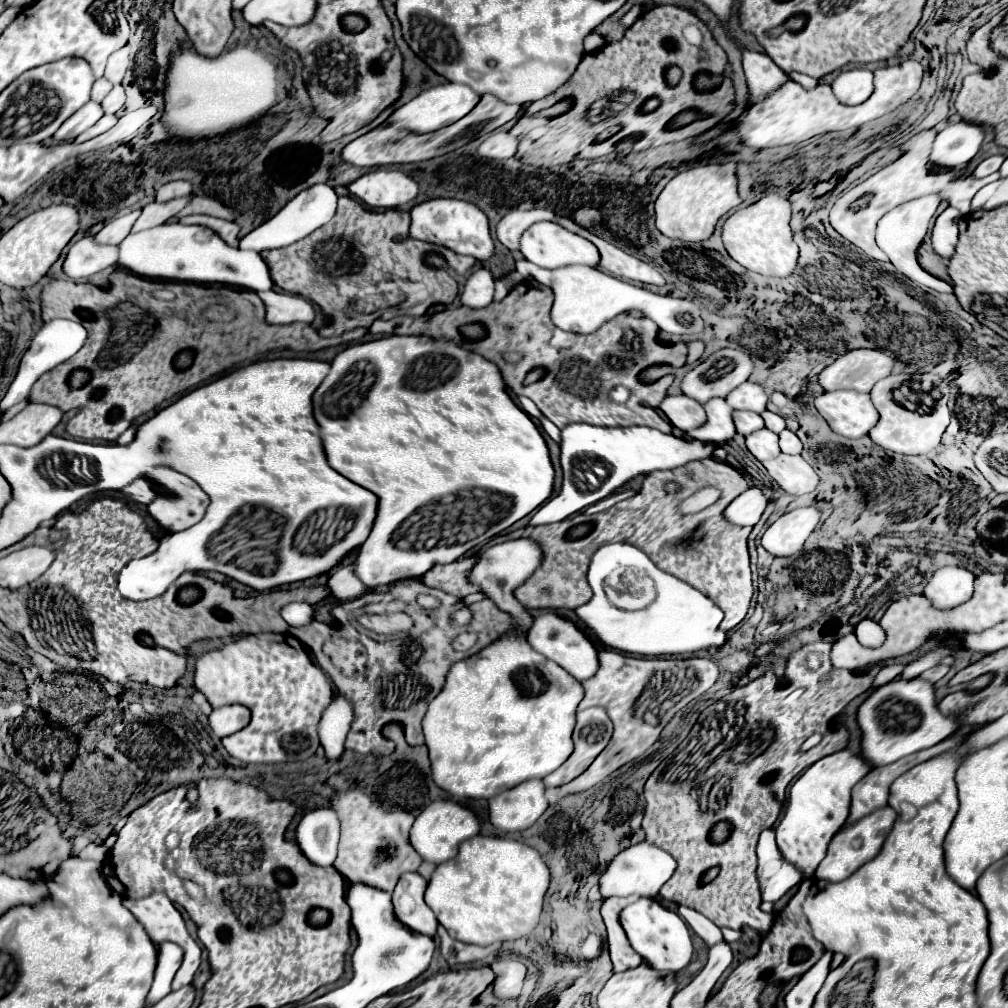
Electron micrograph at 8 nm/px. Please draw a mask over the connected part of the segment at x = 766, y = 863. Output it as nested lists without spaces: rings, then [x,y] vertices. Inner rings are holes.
[[[774,828],[760,834],[758,842],[758,880],[766,902],[780,900],[792,886],[804,880],[804,872],[796,864],[788,864],[776,844]]]

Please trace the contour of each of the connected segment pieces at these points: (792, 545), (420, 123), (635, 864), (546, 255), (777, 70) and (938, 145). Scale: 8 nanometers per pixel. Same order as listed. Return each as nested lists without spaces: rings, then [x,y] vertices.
[[[812,506],[796,508],[780,516],[762,536],[762,546],[772,556],[794,556],[802,550],[806,538],[820,520],[820,512]]]
[[[452,82],[450,84],[440,84],[440,86],[424,90],[420,96],[416,96],[408,104],[400,106],[398,110],[394,110],[384,120],[384,124],[394,124],[394,128],[404,128],[404,130],[416,132],[416,134],[428,134],[428,132],[440,130],[444,126],[450,126],[452,122],[466,116],[478,104],[478,100],[480,100],[480,96],[464,84],[452,84]]]
[[[640,842],[640,844],[634,844],[634,846],[626,848],[626,850],[622,850],[610,862],[610,866],[606,868],[606,872],[600,878],[600,892],[602,892],[604,898],[630,896],[630,894],[656,898],[660,888],[672,878],[676,868],[678,868],[678,862],[668,852],[656,848],[656,846],[648,844],[648,842]]]
[[[540,222],[534,224],[532,228],[528,228],[528,232],[524,232],[522,236],[522,244],[520,244],[520,252],[524,254],[526,260],[530,260],[532,264],[540,266],[540,268],[562,268],[562,266],[570,266],[570,264],[584,264],[584,266],[598,266],[600,254],[596,252],[596,246],[588,240],[584,240],[582,236],[576,236],[572,232],[568,232],[566,228],[560,228],[558,224],[552,222]]]
[[[744,50],[744,74],[750,104],[766,100],[772,92],[790,82],[790,76],[762,52]]]
[[[960,120],[936,136],[930,160],[946,168],[960,168],[978,154],[984,136],[986,132],[980,124]]]

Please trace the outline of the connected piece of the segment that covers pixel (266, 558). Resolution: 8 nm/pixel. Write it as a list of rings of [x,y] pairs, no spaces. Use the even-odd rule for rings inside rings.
[[[280,358],[256,362],[192,390],[140,426],[134,440],[134,452],[168,452],[168,460],[156,456],[152,462],[174,466],[178,472],[190,476],[208,494],[210,506],[206,508],[202,522],[182,532],[164,534],[156,552],[134,558],[122,568],[118,590],[124,598],[150,600],[164,594],[182,572],[208,570],[222,572],[262,592],[316,574],[328,574],[346,552],[364,544],[376,518],[378,498],[328,466],[320,428],[312,416],[312,394],[328,372],[330,364],[320,360]]]

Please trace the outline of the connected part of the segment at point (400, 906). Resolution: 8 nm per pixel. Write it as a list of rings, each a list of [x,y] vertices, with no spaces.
[[[418,872],[404,874],[392,894],[392,904],[396,918],[412,928],[414,932],[420,932],[424,936],[434,938],[438,920],[428,904],[424,904],[424,892],[428,888],[428,880],[424,880]]]

